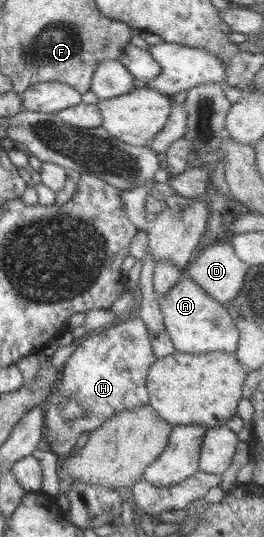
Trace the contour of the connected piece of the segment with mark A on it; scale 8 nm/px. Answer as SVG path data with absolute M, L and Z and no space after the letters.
M191 278L177 282L169 292L159 299L159 309L163 317L166 335L174 350L181 353L202 354L221 351L229 354L236 352L238 331L223 304L207 296L201 286Z

